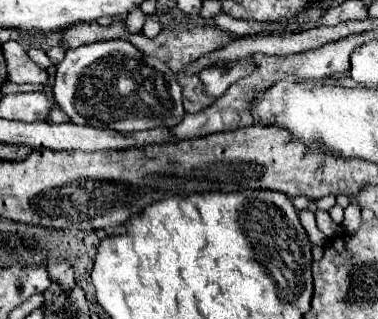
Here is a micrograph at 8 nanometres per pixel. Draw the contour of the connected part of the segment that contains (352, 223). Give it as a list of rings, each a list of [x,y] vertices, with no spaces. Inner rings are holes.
[[[352,198],[350,200],[350,206],[344,210],[344,222],[342,222],[342,230],[346,232],[346,234],[354,234],[356,230],[358,230],[358,226],[360,226],[360,208],[356,206],[356,200]]]

